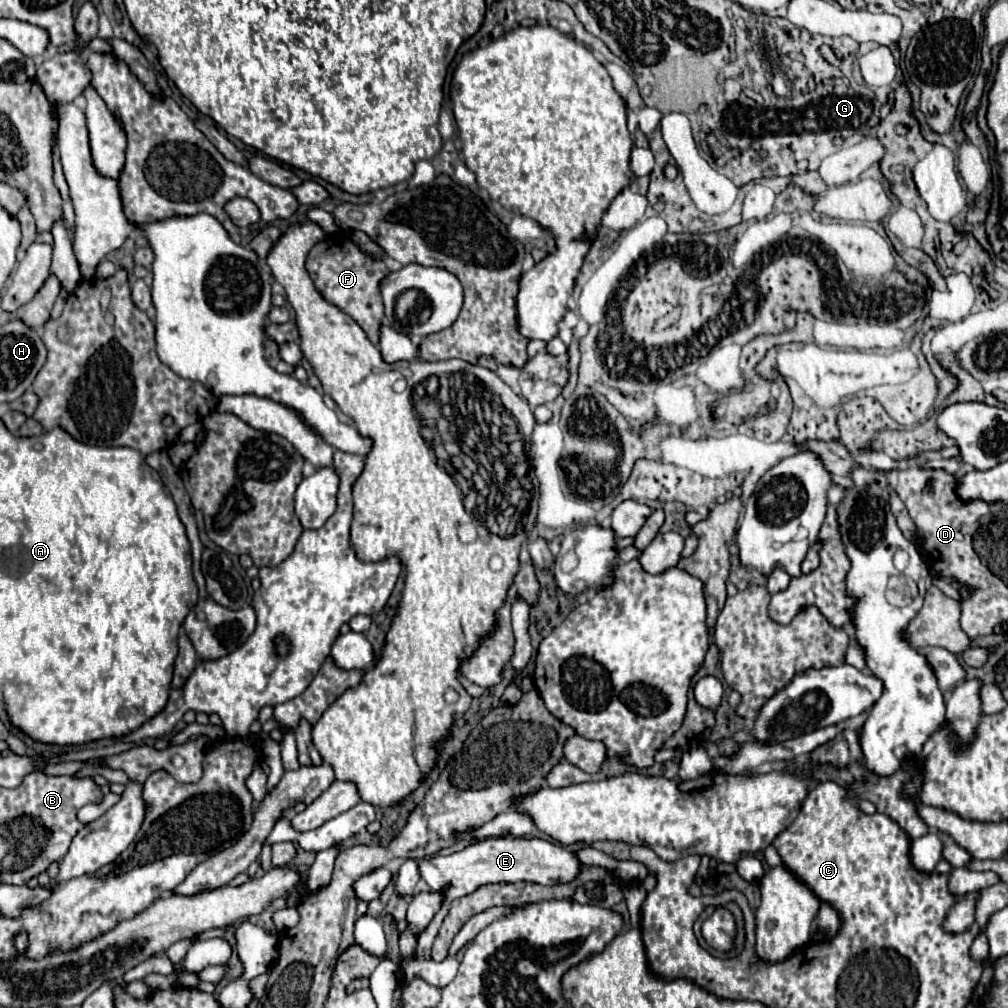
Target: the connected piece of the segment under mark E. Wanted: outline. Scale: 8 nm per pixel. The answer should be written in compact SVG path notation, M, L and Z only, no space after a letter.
M509 835L509 837L481 839L478 843L468 846L467 849L447 855L447 857L425 859L425 861L421 861L419 869L421 869L423 879L429 883L429 887L437 893L443 893L443 905L441 905L439 913L435 915L435 919L429 923L429 927L419 935L417 949L415 949L417 959L423 959L423 957L429 959L433 939L435 939L435 935L441 927L441 919L447 915L447 909L453 899L465 897L489 883L517 883L517 881L531 881L531 883L539 883L539 885L567 883L567 881L575 879L575 873L579 871L579 861L575 861L575 855L558 842Z

